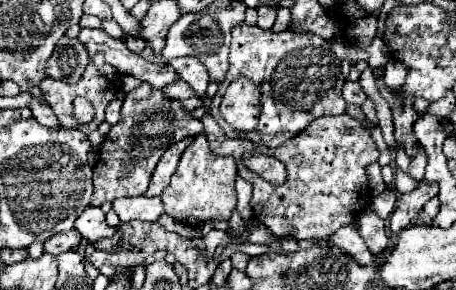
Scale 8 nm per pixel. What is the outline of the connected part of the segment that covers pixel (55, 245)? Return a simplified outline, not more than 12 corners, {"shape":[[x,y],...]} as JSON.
{"shape":[[76,229],[56,233],[44,243],[44,251],[60,255],[76,249],[82,235]]}

